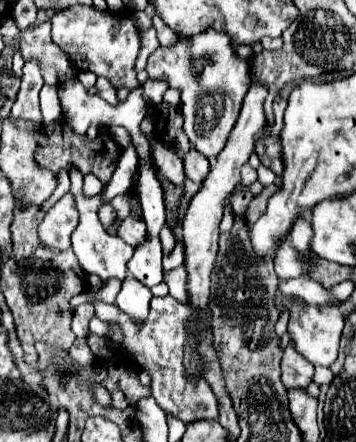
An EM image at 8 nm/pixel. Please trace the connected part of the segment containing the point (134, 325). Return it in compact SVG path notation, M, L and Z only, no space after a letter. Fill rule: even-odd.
M152 297L150 313L144 321L138 321L124 311L118 311L116 305L108 305L102 301L94 303L96 317L108 323L114 323L122 329L124 341L122 351L132 355L132 359L150 375L152 395L156 403L166 411L182 419L184 423L200 421L200 419L216 419L218 417L218 401L210 389L210 385L199 378L186 378L184 365L184 343L186 343L186 317L190 317L190 305L180 303L178 299L166 297ZM198 381L198 385L194 385Z

